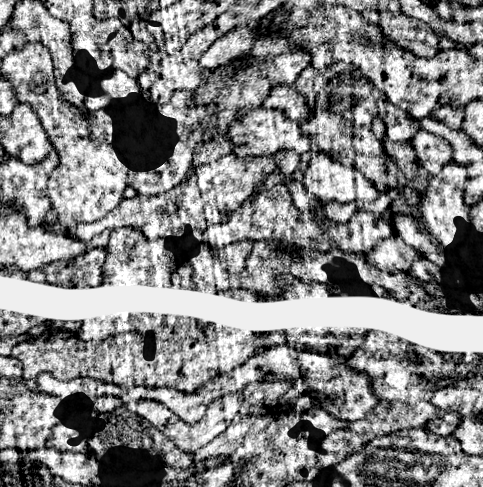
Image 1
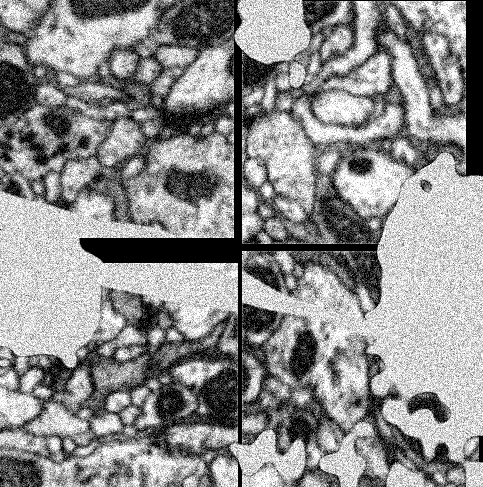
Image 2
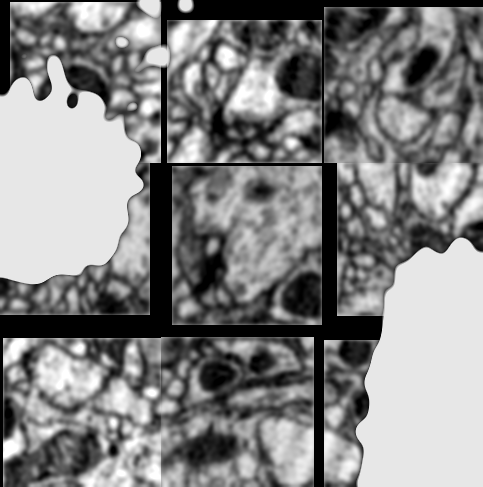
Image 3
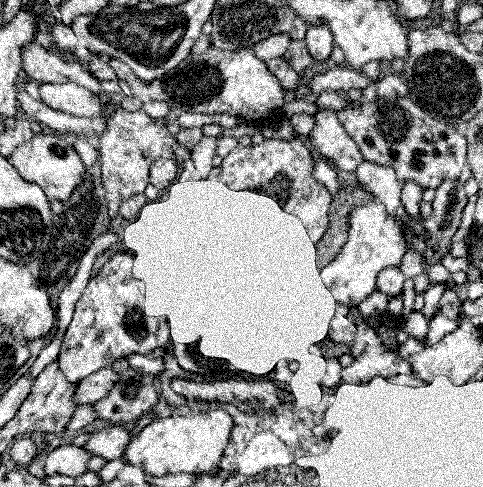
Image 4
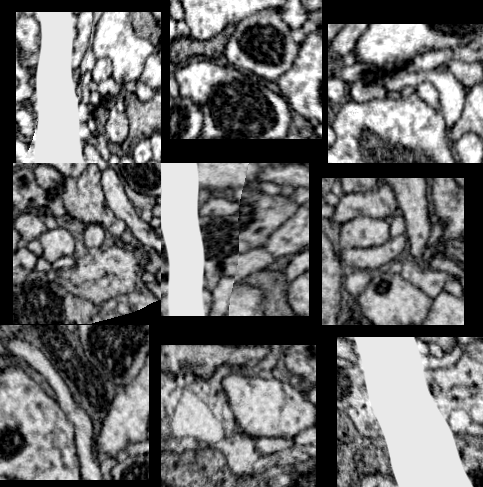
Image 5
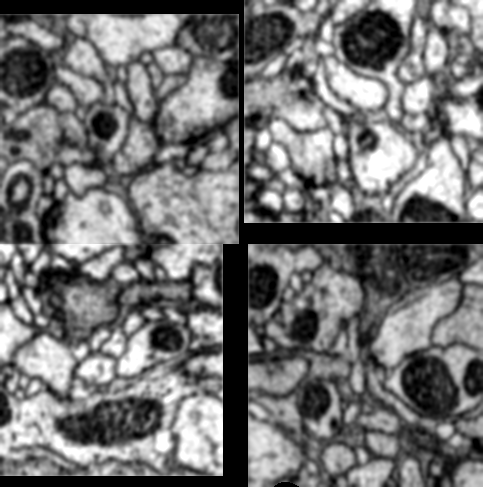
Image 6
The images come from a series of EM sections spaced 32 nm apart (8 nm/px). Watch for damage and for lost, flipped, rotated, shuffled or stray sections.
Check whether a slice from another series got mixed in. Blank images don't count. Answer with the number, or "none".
1

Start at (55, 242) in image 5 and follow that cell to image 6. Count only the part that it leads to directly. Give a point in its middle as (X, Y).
(374, 477)

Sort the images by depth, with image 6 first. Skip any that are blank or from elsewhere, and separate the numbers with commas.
6, 3, 2, 4, 5

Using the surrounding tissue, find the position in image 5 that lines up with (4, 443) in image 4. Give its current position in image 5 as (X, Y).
(111, 228)

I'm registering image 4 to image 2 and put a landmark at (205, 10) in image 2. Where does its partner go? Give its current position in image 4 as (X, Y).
(245, 11)

